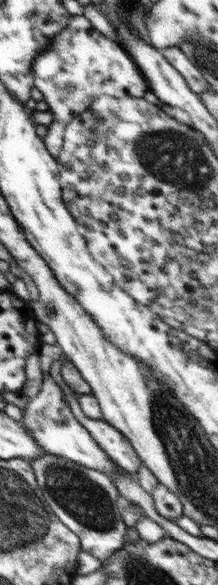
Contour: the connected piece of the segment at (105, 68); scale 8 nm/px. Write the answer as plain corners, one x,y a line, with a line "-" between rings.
72,16
67,28
51,39
49,48
33,60
32,73
34,86
42,92
54,117
52,124
48,126
47,135
42,138
53,158
60,156
63,130
67,124
86,111
95,98
103,94
115,98
141,98
149,90
144,74
123,46
93,29
89,20
83,16

